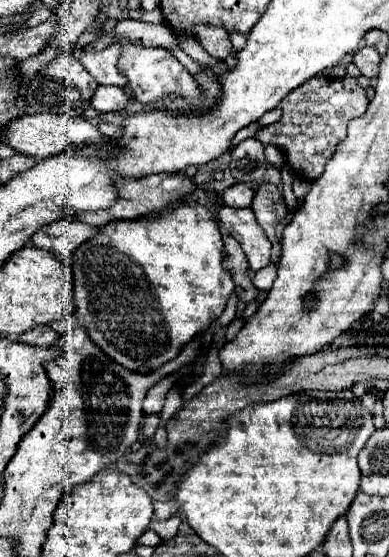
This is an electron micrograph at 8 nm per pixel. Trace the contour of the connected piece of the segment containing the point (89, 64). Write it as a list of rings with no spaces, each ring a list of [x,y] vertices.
[[[113,43],[101,51],[91,49],[79,51],[81,65],[99,81],[99,85],[119,85],[119,87],[127,85],[127,79],[117,69],[119,57],[121,57],[119,43]]]

